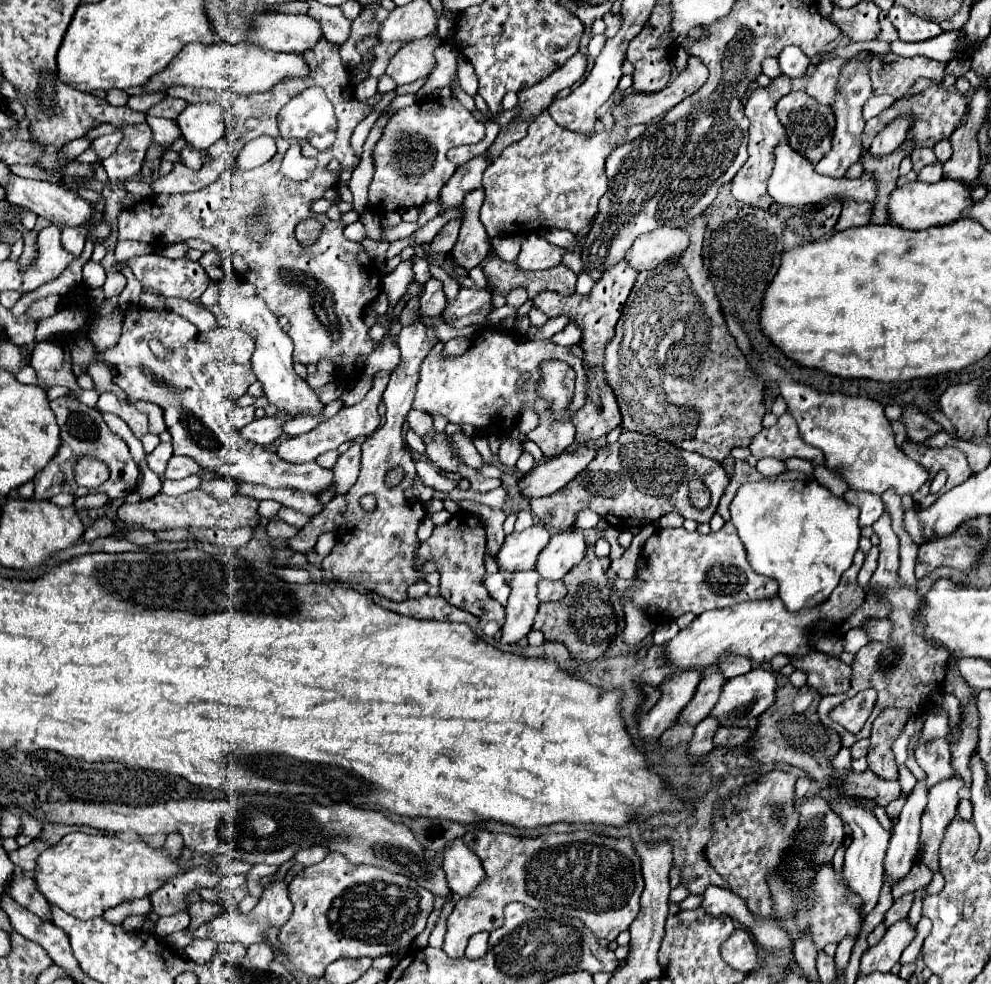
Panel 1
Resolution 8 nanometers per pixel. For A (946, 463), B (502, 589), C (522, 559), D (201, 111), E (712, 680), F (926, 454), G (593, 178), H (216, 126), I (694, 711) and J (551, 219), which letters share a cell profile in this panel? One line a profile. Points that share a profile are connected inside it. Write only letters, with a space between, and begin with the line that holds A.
A F
B
C
D H
E I
G J

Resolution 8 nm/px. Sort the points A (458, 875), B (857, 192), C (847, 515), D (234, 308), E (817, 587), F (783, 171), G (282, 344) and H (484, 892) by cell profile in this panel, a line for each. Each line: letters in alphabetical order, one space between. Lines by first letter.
A
B F
C E
D G
H

